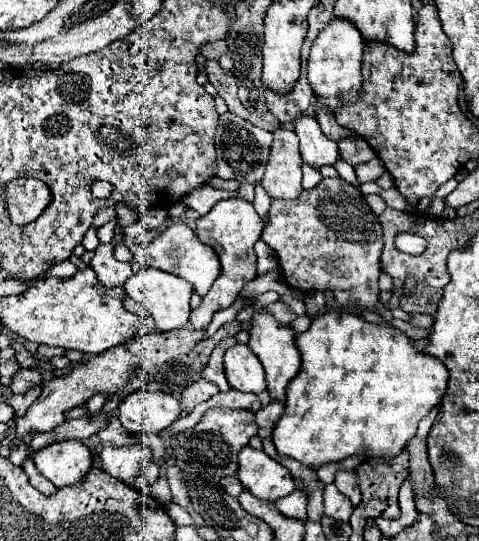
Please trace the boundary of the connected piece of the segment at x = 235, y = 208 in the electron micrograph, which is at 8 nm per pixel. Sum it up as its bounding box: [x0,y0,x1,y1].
[190,198,264,330]

